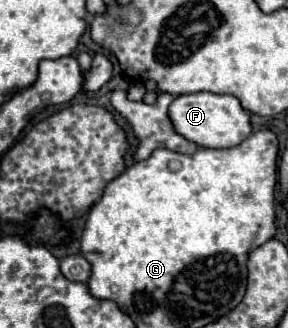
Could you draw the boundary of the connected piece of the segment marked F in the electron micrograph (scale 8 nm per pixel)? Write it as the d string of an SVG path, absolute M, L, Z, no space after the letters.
M211 92L183 94L173 100L169 116L177 132L205 148L231 148L241 144L241 140L245 140L253 132L249 112L241 106L241 102L235 96L219 96Z

